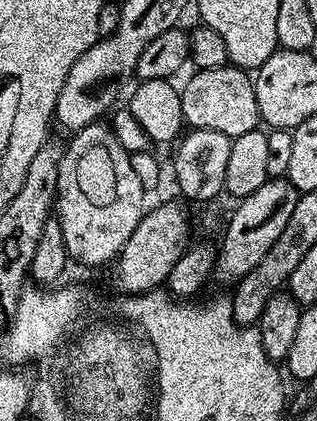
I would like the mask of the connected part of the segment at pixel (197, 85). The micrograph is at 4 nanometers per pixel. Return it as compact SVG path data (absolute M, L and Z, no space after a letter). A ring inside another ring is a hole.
M229 64L209 70L197 69L192 73L196 74L189 76L185 86L179 87L182 116L191 129L213 129L233 139L261 125L256 83L249 71Z

